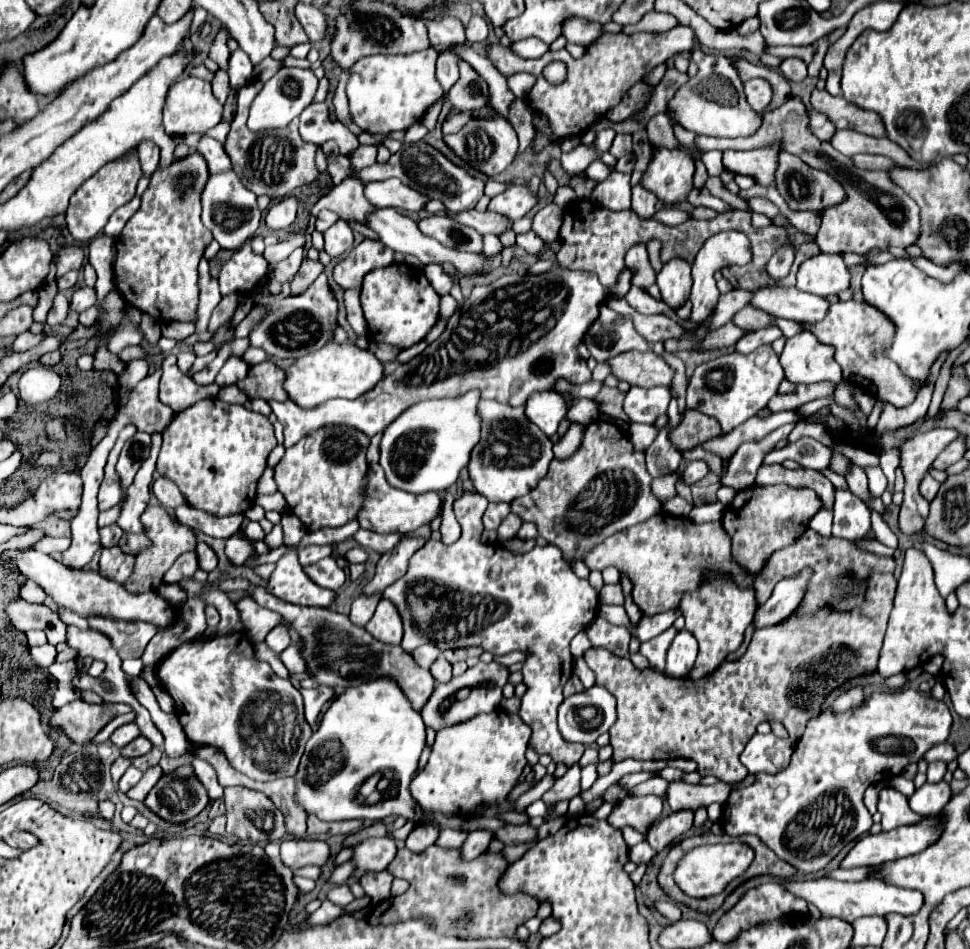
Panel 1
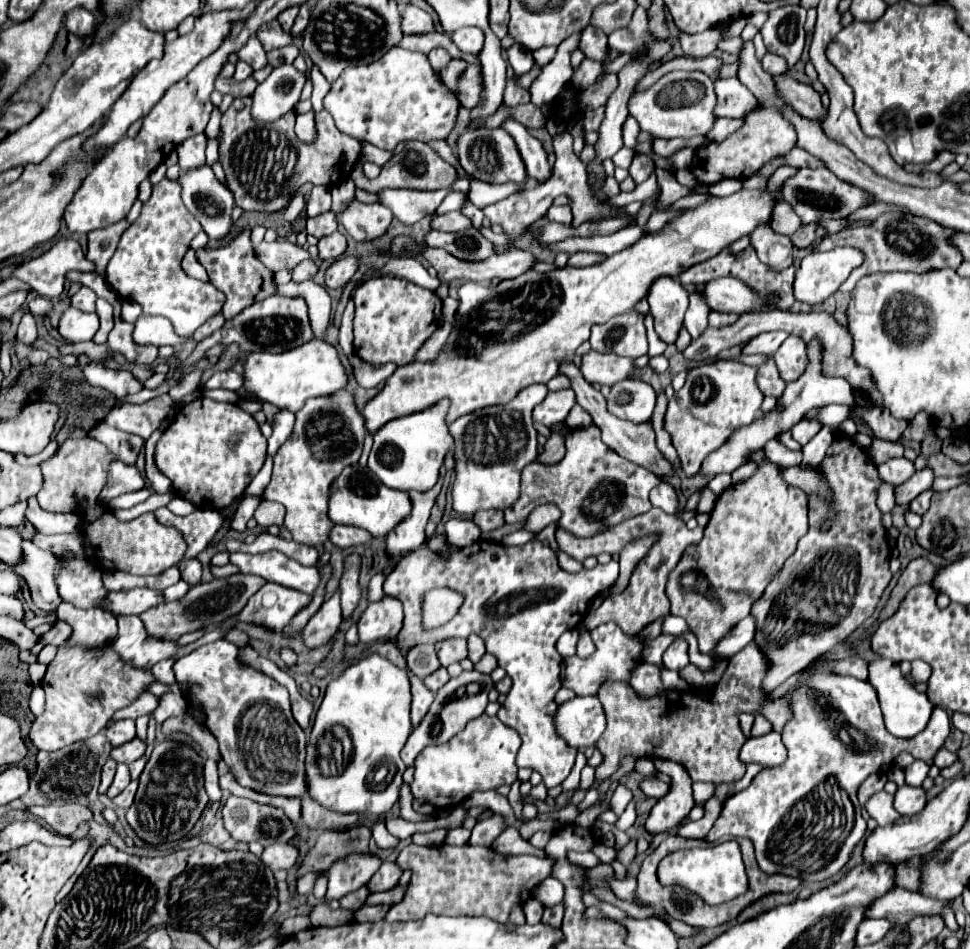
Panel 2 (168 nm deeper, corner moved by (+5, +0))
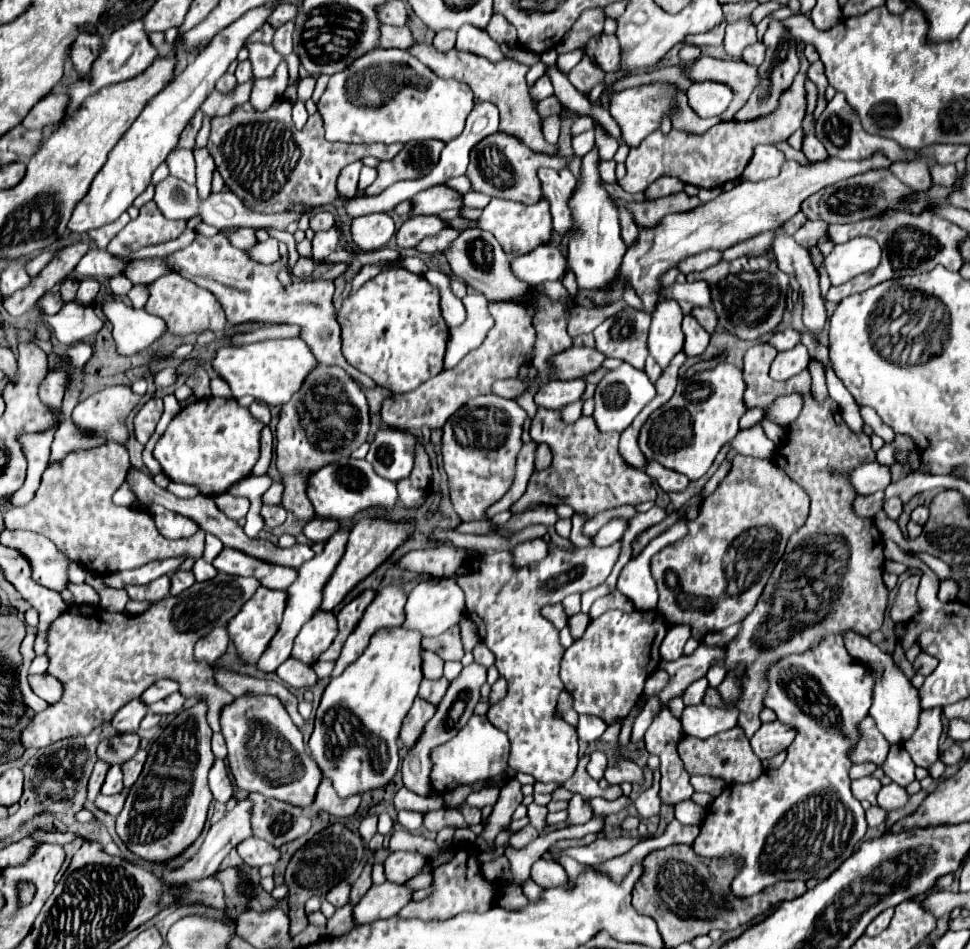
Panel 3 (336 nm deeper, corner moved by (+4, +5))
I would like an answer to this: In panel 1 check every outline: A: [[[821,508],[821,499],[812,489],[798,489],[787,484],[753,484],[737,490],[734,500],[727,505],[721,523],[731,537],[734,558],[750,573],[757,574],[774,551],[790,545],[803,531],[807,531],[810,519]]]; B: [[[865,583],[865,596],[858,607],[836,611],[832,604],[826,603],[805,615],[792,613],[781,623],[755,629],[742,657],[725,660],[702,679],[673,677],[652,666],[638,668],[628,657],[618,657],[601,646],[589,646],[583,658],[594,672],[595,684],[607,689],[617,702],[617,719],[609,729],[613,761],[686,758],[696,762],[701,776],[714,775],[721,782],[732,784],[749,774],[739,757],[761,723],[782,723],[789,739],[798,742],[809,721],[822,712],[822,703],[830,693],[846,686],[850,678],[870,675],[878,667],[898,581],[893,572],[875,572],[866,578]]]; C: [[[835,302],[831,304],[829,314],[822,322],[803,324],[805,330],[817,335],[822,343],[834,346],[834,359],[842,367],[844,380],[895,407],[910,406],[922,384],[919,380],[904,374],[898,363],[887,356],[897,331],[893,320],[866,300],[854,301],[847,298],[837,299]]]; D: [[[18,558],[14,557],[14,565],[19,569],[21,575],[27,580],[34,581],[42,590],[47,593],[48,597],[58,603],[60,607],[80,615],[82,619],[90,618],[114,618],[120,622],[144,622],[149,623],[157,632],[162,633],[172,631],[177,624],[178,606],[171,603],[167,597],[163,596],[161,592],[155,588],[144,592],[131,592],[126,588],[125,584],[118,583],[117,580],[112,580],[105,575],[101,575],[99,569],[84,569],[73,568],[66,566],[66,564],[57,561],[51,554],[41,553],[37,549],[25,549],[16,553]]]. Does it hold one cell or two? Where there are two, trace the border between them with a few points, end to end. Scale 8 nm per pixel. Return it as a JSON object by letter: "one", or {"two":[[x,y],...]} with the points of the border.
{"A":"one","B":"one","C":"one","D":"one"}

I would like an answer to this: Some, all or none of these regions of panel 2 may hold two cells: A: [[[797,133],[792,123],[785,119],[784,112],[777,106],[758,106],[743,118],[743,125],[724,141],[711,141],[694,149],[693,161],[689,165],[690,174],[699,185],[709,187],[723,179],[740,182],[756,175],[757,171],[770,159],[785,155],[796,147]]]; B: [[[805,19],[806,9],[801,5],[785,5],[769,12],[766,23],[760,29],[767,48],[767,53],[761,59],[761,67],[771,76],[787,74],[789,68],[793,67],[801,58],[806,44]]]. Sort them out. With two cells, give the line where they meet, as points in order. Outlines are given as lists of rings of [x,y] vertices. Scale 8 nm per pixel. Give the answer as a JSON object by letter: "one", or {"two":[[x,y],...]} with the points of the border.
{"A":"one","B":{"two":[[767,51],[769,50],[782,57],[788,68]]}}

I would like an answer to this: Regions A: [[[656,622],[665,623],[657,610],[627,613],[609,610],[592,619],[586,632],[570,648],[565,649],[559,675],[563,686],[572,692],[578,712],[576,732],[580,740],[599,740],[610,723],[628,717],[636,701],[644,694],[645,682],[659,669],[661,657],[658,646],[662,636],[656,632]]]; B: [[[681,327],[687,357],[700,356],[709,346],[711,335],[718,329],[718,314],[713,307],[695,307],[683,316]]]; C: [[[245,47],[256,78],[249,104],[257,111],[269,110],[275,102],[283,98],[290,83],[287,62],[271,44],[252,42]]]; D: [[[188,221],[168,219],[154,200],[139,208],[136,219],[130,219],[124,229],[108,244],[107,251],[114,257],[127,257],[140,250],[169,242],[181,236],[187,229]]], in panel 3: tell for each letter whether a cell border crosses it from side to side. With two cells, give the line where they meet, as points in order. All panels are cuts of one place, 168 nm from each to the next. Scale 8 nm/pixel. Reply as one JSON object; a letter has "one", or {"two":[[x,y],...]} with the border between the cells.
{"A":{"two":[[578,715],[592,713],[608,723]]},"B":{"two":[[689,312],[700,324],[710,335]]},"C":{"two":[[282,59],[271,75],[256,79]]},"D":"one"}

